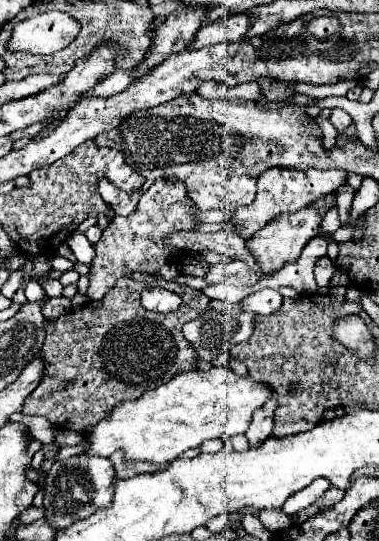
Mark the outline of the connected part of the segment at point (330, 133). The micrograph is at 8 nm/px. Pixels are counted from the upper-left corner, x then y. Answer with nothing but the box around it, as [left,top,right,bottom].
[316,117,338,147]

